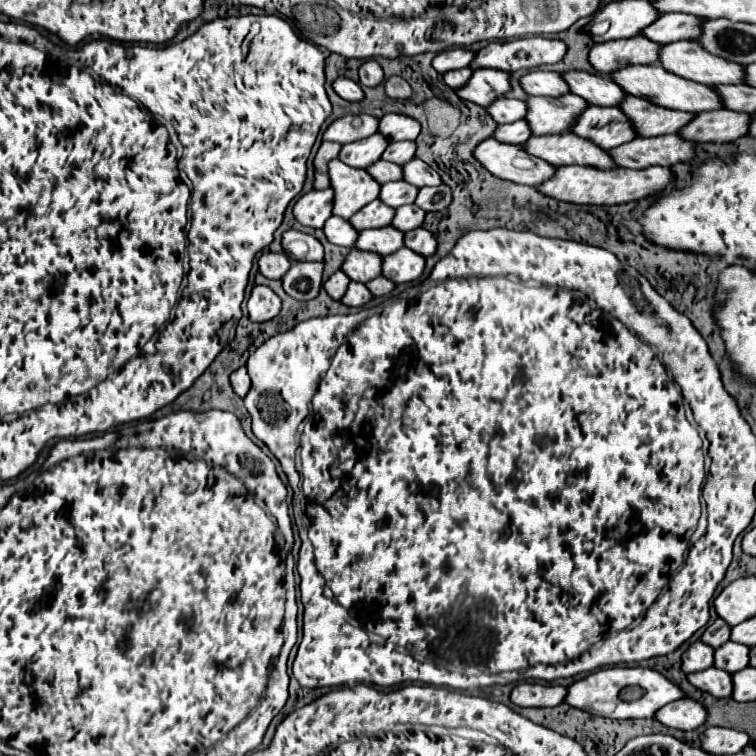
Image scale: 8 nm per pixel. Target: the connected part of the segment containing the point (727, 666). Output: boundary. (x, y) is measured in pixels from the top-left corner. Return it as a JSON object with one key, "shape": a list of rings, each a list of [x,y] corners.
{"shape":[[[728,641],[716,649],[714,665],[718,669],[724,669],[728,673],[736,673],[736,671],[748,667],[748,663],[750,663],[750,647],[746,647],[746,645],[740,645],[736,641]]]}

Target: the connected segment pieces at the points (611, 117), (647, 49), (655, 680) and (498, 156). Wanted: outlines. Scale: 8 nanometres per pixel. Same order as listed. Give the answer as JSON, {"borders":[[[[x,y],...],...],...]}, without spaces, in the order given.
{"borders":[[[[590,105],[574,125],[572,133],[592,139],[602,149],[614,149],[638,137],[632,121],[618,107]]],[[[644,35],[598,43],[590,51],[590,63],[594,69],[608,75],[628,65],[654,65],[660,63],[662,45],[650,41]]],[[[608,667],[600,669],[596,673],[590,673],[576,683],[568,687],[566,703],[578,709],[584,709],[592,715],[602,715],[610,719],[642,719],[642,717],[654,717],[658,709],[662,709],[666,703],[678,701],[686,697],[686,693],[666,679],[656,669],[648,667]]],[[[496,139],[482,141],[474,151],[478,161],[490,169],[496,177],[522,183],[522,185],[540,185],[548,181],[558,171],[556,165],[532,157],[522,145],[500,143]]]]}

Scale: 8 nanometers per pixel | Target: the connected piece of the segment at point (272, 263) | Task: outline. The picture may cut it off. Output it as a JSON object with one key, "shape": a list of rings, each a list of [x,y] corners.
{"shape":[[[264,253],[258,259],[258,265],[260,265],[260,273],[268,279],[282,279],[290,269],[290,261],[284,253]]]}

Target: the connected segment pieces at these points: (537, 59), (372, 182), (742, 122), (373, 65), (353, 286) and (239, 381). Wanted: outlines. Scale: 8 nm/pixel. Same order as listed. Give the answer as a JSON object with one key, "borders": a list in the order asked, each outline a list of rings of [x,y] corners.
{"borders":[[[[522,37],[514,41],[494,41],[478,51],[472,69],[492,67],[502,71],[536,69],[540,65],[558,63],[566,55],[566,43],[548,37]]],[[[334,159],[328,165],[328,173],[334,189],[334,215],[338,217],[350,219],[380,195],[380,183],[366,169],[356,169]]],[[[730,109],[706,111],[696,115],[694,121],[686,125],[686,129],[680,129],[680,135],[696,143],[706,143],[706,141],[730,143],[748,135],[750,119],[752,115],[730,111]]],[[[368,59],[360,65],[360,85],[378,87],[382,81],[384,81],[384,71],[374,59]]],[[[352,281],[352,283],[348,285],[346,295],[342,297],[342,303],[348,305],[348,307],[362,307],[362,305],[366,305],[370,299],[372,299],[370,289],[368,289],[364,283]]],[[[240,367],[240,369],[236,369],[232,375],[230,375],[230,383],[232,383],[232,387],[234,387],[234,393],[238,395],[238,397],[246,397],[246,393],[248,393],[248,389],[250,389],[250,377],[248,377],[248,373],[246,373],[246,367]]]]}

